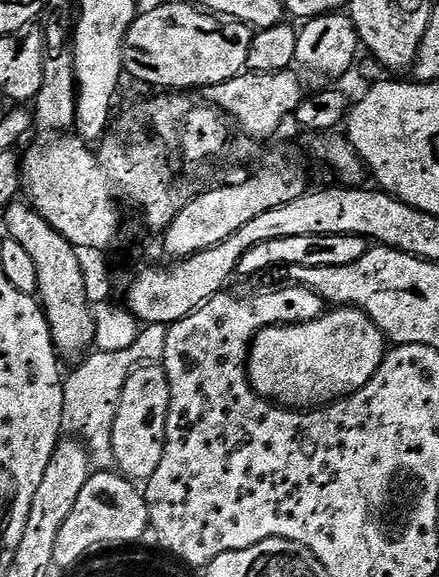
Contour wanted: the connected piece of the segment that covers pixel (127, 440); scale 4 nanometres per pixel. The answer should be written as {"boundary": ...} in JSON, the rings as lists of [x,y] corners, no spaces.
{"boundary":[[[145,364],[136,367],[122,388],[118,416],[114,420],[114,466],[125,478],[137,483],[147,483],[158,472],[166,448],[166,420],[170,412],[170,384],[163,365]]]}

